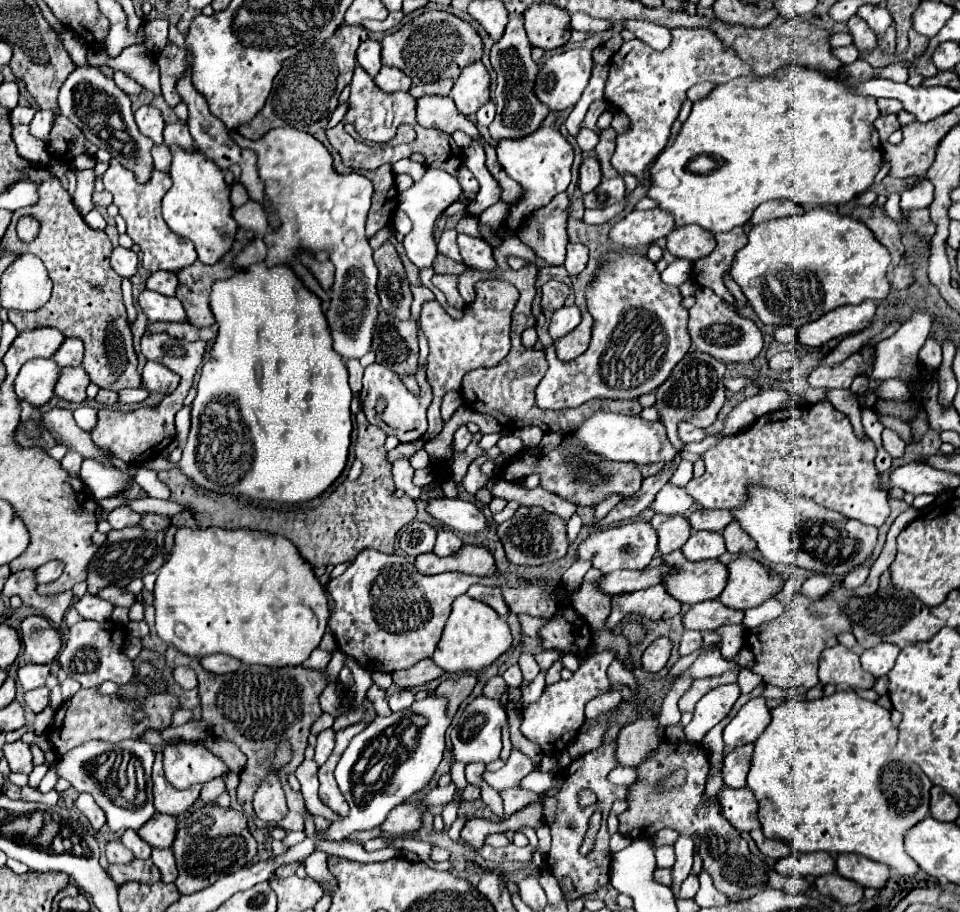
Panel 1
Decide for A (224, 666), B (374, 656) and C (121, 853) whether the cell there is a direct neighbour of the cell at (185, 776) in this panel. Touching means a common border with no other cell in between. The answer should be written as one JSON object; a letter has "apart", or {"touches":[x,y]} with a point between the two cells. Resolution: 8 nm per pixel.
{"A":"apart","B":"apart","C":"apart"}

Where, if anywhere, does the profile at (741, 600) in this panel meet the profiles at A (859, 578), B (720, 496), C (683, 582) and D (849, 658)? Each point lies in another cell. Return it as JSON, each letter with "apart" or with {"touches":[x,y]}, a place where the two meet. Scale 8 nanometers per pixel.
{"A":"apart","B":"apart","C":{"touches":[726,581]},"D":"apart"}

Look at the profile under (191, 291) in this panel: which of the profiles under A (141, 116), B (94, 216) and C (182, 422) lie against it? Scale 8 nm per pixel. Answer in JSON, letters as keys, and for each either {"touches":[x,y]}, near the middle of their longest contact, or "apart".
{"A":"apart","B":"apart","C":"apart"}

